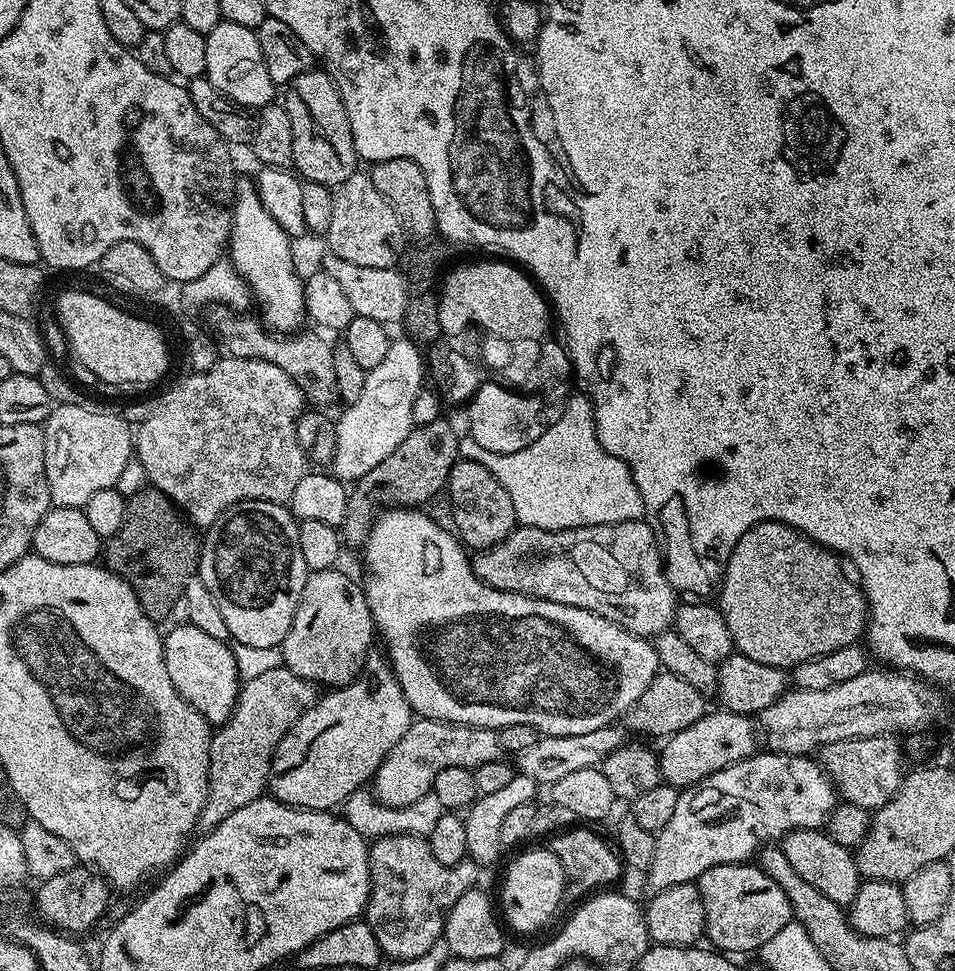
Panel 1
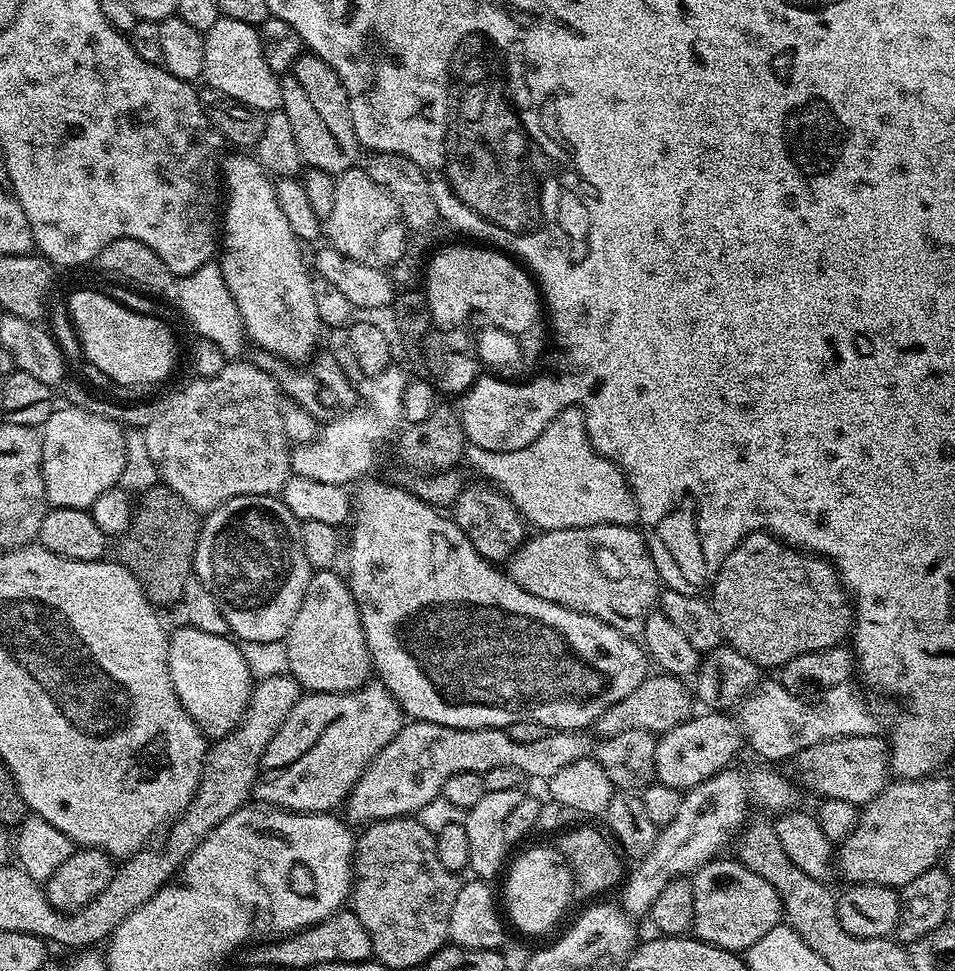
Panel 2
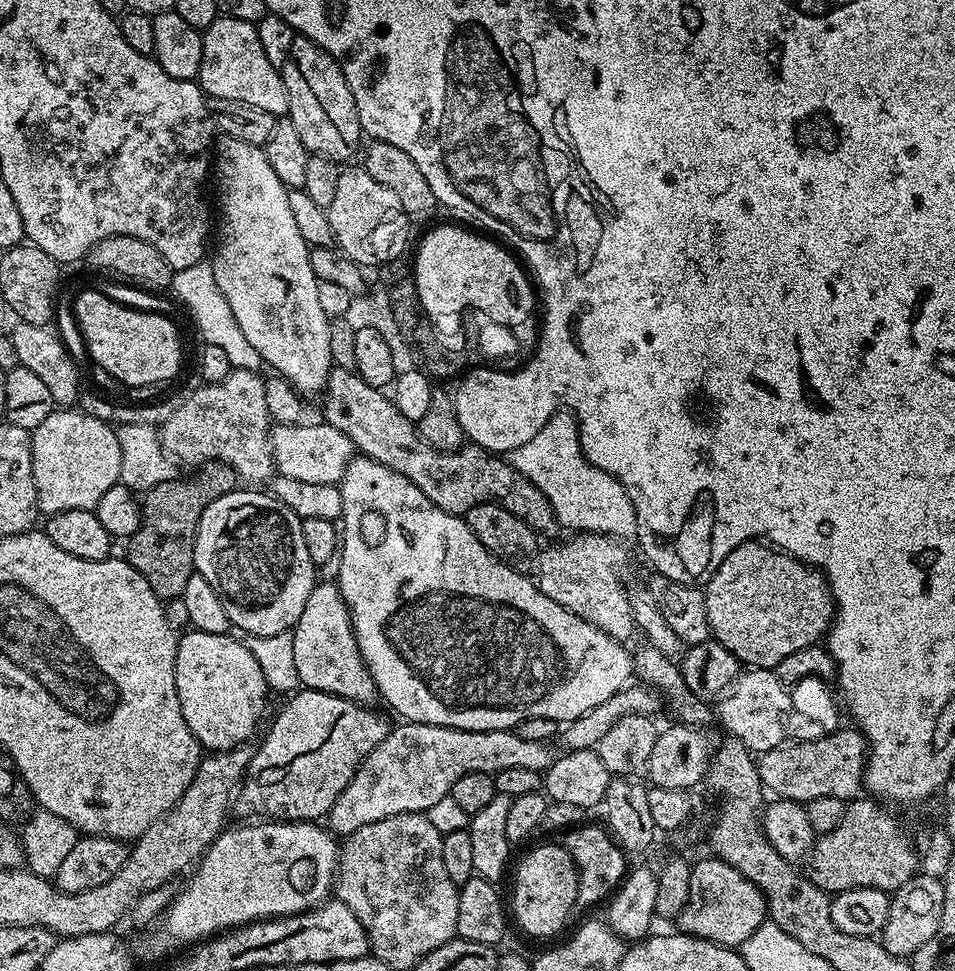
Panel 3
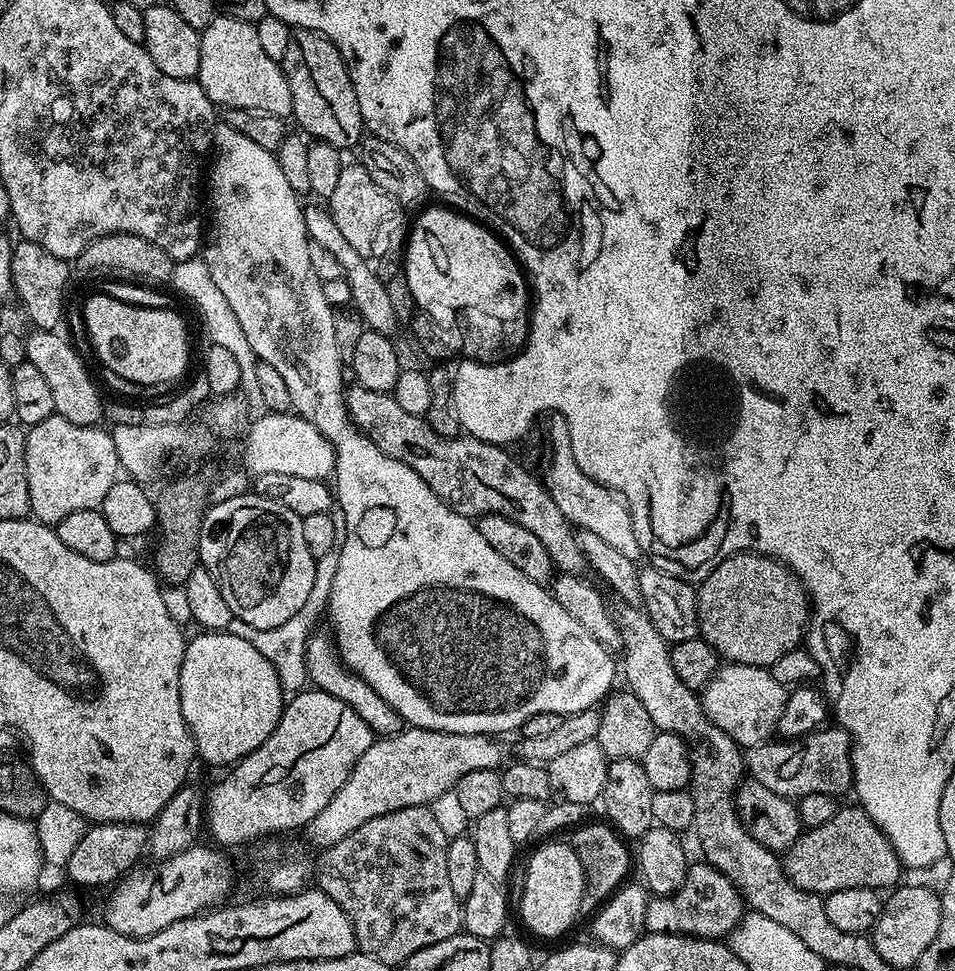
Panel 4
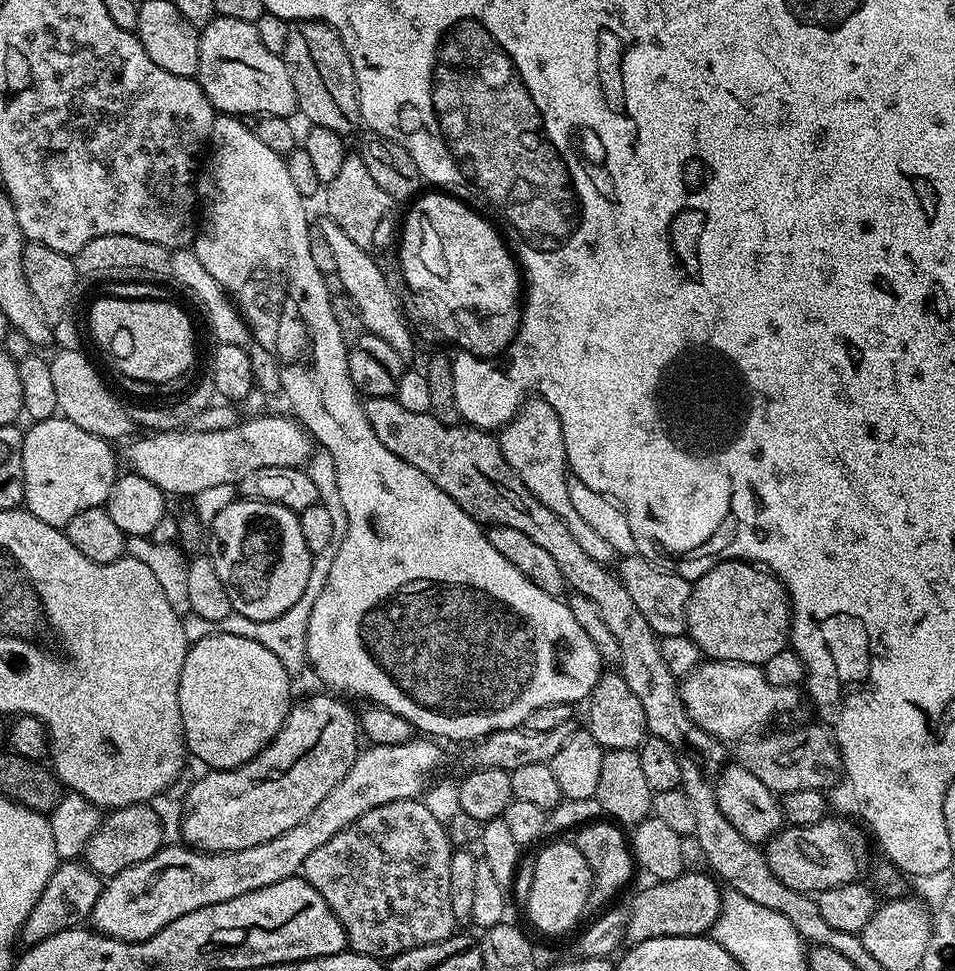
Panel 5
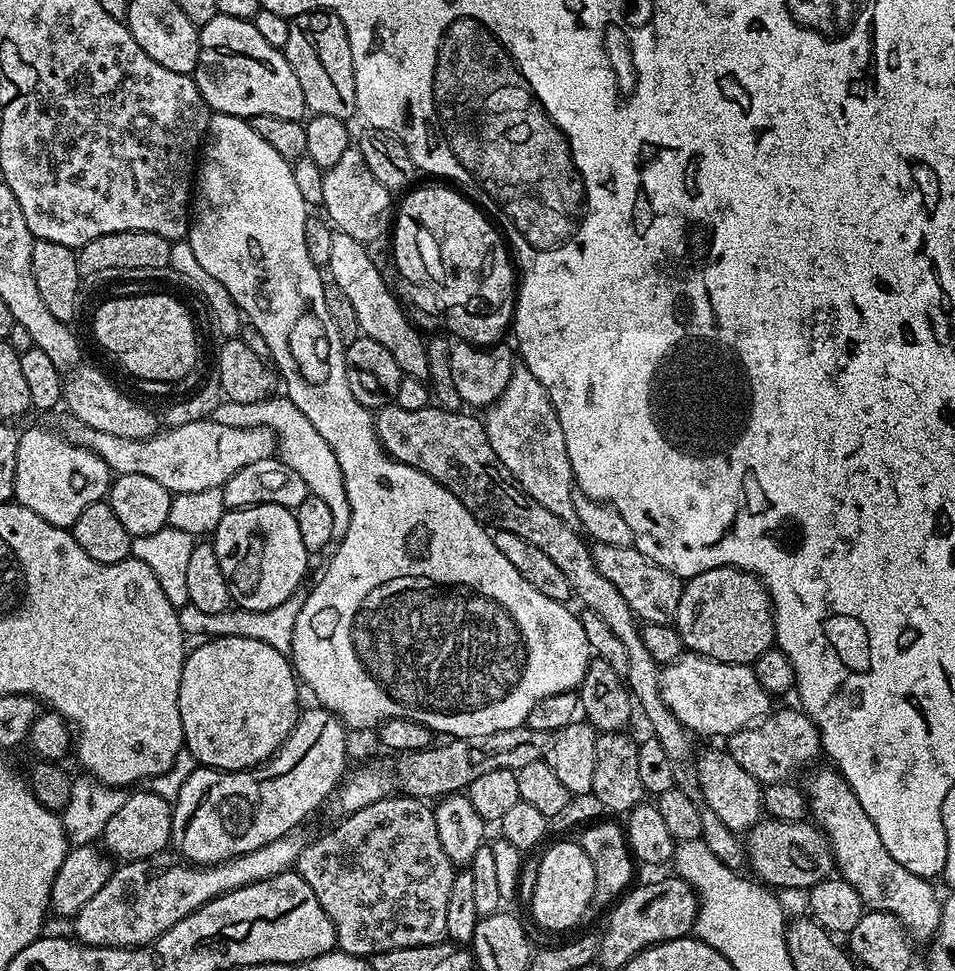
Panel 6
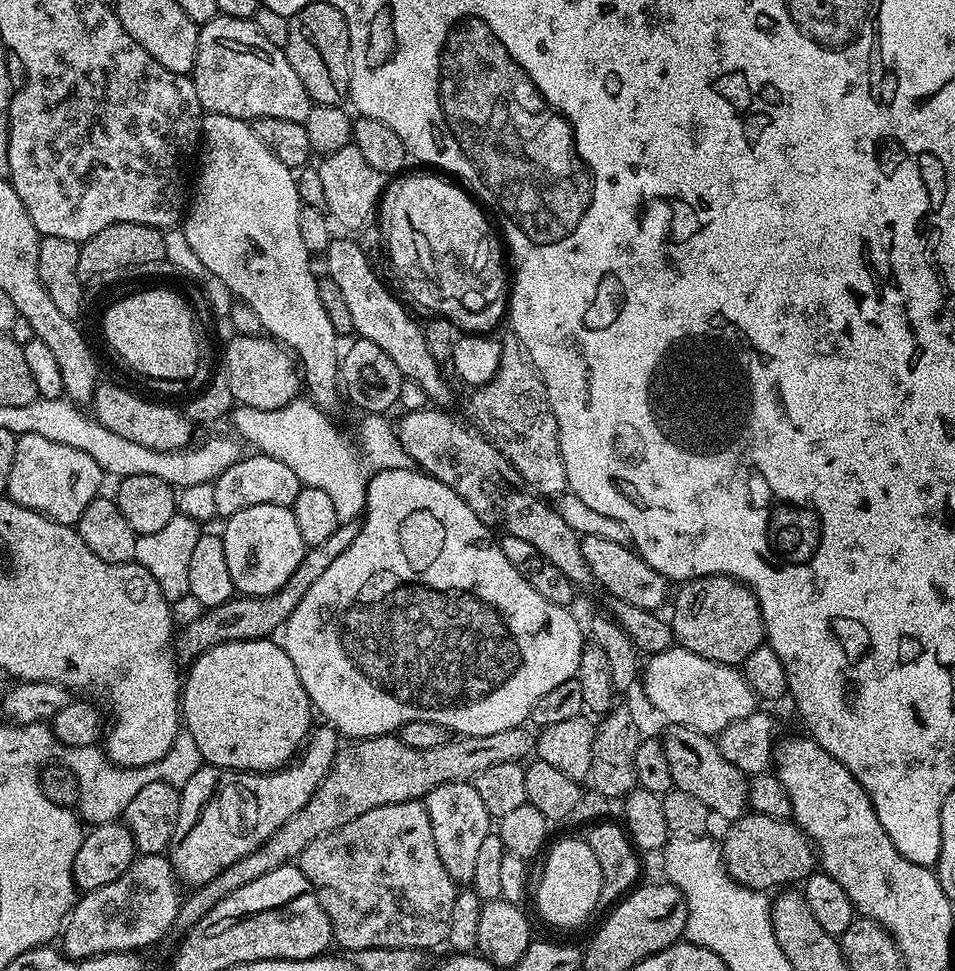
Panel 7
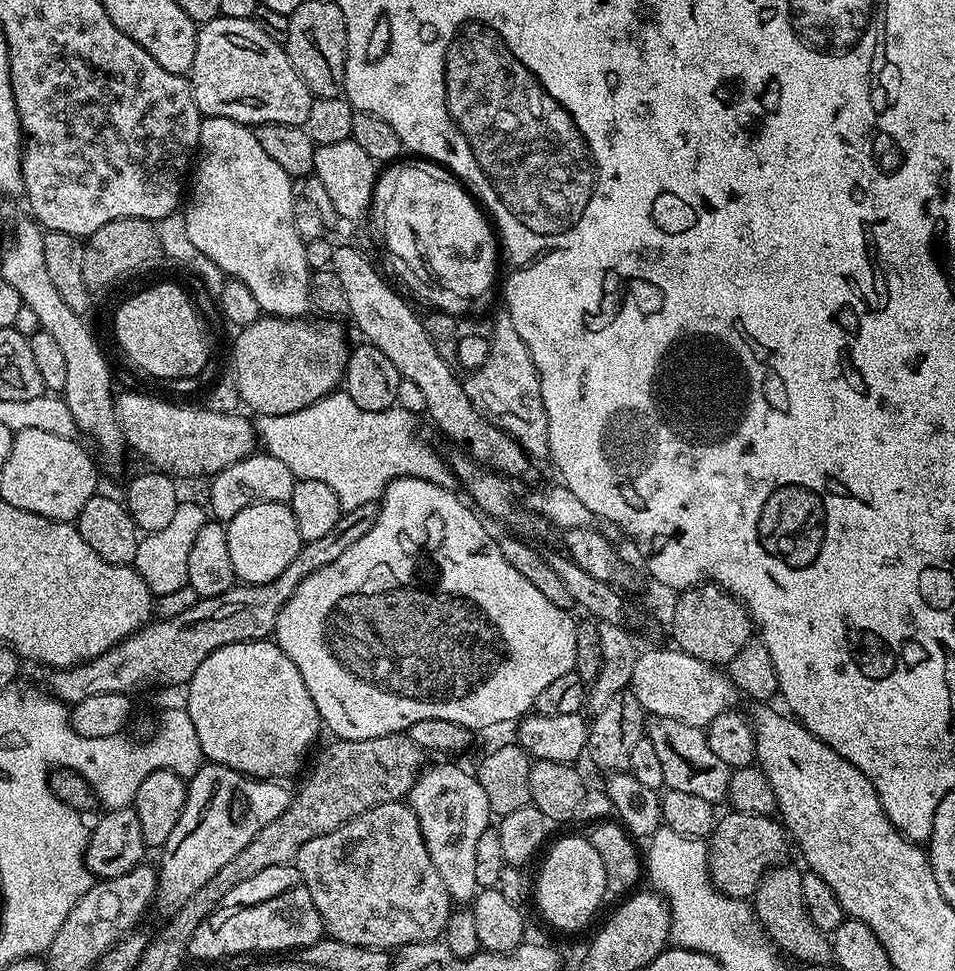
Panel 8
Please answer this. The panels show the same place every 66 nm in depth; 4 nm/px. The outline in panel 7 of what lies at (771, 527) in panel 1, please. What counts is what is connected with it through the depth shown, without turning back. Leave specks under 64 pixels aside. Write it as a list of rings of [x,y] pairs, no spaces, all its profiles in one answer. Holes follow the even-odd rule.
[[[698,576],[681,584],[684,585],[677,592],[675,589],[674,599],[671,601],[672,616],[670,615],[672,634],[679,647],[702,658],[710,658],[710,662],[740,666],[746,658],[750,658],[753,650],[758,650],[758,646],[765,643],[766,629],[758,598],[742,581],[735,580],[733,576]]]

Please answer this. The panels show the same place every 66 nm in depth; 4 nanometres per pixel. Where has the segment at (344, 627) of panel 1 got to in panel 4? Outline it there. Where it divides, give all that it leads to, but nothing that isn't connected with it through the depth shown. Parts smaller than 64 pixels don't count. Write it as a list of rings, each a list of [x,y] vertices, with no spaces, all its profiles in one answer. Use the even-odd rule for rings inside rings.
[[[312,634],[309,637],[305,650],[305,664],[311,687],[346,702],[346,706],[350,706],[350,710],[354,710],[354,714],[358,714],[358,718],[362,718],[362,722],[366,722],[366,726],[370,726],[377,737],[393,736],[404,731],[406,725],[398,710],[394,710],[394,706],[390,706],[390,702],[386,702],[386,698],[382,698],[382,694],[378,694],[378,690],[374,690],[370,682],[363,680],[357,672],[345,668],[340,652],[336,649],[335,639],[328,634],[318,635]]]

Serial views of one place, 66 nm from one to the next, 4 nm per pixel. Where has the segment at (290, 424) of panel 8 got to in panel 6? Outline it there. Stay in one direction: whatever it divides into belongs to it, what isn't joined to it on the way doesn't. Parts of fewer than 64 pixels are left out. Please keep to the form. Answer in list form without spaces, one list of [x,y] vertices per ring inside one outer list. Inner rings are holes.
[[[272,396],[258,403],[242,403],[223,399],[211,414],[212,420],[219,422],[222,426],[246,428],[268,428],[276,435],[277,455],[286,466],[297,471],[306,484],[309,495],[322,499],[333,515],[334,540],[341,540],[350,526],[349,499],[346,498],[344,479],[341,467],[338,466],[337,456],[330,449],[326,440],[322,438],[310,420],[286,396]]]

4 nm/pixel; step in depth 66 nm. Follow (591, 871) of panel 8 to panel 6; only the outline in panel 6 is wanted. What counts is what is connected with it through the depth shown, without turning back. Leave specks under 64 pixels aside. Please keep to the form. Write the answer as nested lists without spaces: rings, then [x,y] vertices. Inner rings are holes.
[[[568,838],[561,840],[564,840],[561,844],[545,850],[536,868],[536,881],[532,884],[532,916],[542,927],[552,932],[564,932],[574,927],[584,915],[589,915],[594,898],[594,866],[590,858],[586,858],[586,850],[582,850],[578,842],[572,841],[571,844]]]

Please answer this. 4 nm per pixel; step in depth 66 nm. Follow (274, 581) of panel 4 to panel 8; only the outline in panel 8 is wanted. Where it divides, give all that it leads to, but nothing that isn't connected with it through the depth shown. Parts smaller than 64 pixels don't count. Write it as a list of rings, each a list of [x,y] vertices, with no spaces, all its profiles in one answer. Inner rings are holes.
[[[251,504],[246,506],[246,510],[234,514],[234,518],[227,521],[226,527],[226,542],[230,542],[230,562],[234,562],[234,574],[242,584],[274,582],[274,578],[278,578],[278,574],[282,574],[282,570],[294,562],[302,543],[298,522],[294,522],[294,514],[288,504]]]

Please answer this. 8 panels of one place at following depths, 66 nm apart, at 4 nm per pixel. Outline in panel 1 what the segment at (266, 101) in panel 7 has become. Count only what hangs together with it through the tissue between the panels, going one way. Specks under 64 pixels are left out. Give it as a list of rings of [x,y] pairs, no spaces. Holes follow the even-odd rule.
[[[223,19],[206,36],[204,75],[222,95],[229,96],[235,104],[241,104],[249,110],[265,108],[278,96],[278,86],[270,78],[270,70],[266,70],[266,62],[262,58],[262,50],[258,46],[255,31],[246,26],[238,26],[238,22]]]

